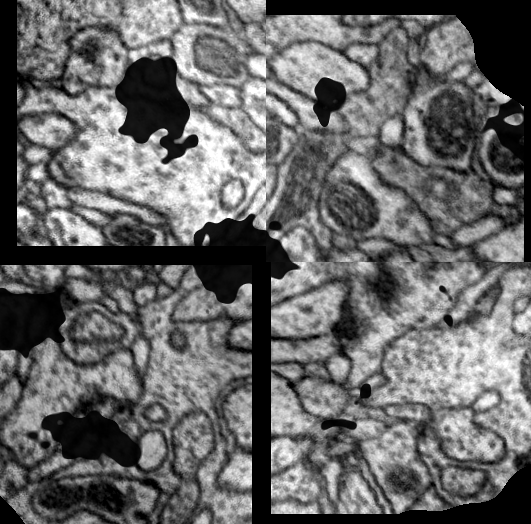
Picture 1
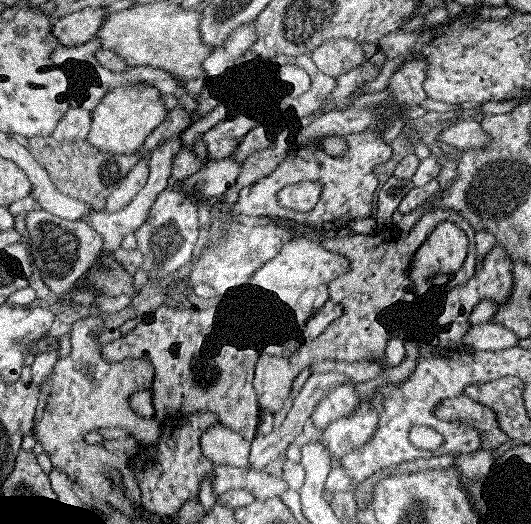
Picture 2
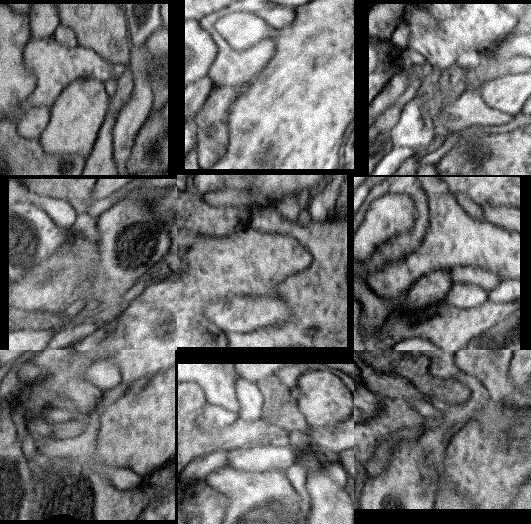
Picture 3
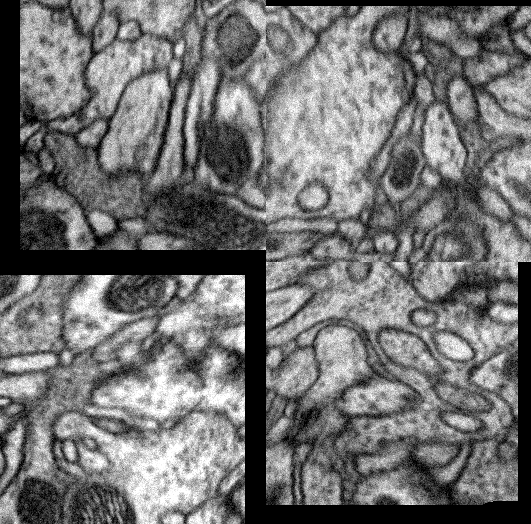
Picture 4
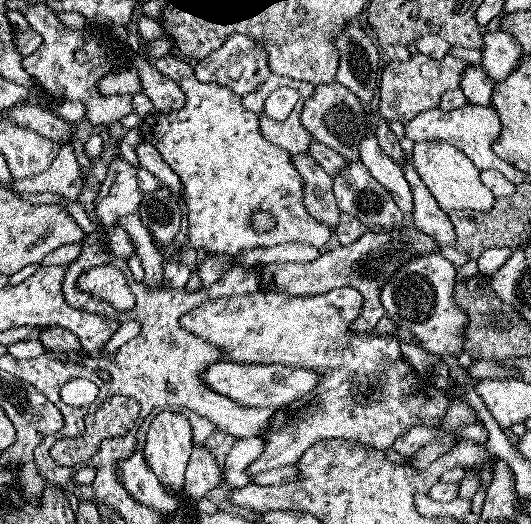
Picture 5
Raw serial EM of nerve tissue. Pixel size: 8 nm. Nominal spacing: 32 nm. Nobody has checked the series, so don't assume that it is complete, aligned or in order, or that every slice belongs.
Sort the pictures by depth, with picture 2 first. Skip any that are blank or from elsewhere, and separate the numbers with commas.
2, 3, 5, 1, 4

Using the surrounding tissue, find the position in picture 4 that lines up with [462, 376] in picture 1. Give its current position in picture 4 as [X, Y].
[178, 483]

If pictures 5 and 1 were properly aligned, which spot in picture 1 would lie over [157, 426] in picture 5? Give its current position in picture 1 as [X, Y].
[232, 413]

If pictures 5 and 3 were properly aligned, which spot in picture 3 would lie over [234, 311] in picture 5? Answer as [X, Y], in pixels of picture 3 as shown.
[268, 247]

